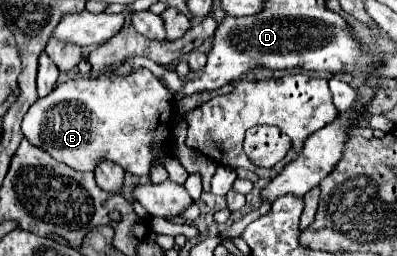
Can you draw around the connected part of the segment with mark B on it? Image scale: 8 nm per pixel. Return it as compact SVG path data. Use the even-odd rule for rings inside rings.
M146 68L124 78L104 72L98 78L68 80L46 98L38 98L24 116L22 132L30 144L46 150L54 160L78 172L94 172L102 160L110 160L130 174L146 176L150 162L156 158L150 144L156 144L160 150L158 158L166 166L170 180L184 184L188 172L176 158L164 152L164 140L170 136L166 122L172 118L172 100L174 96L168 88ZM46 126L48 132L44 132Z

